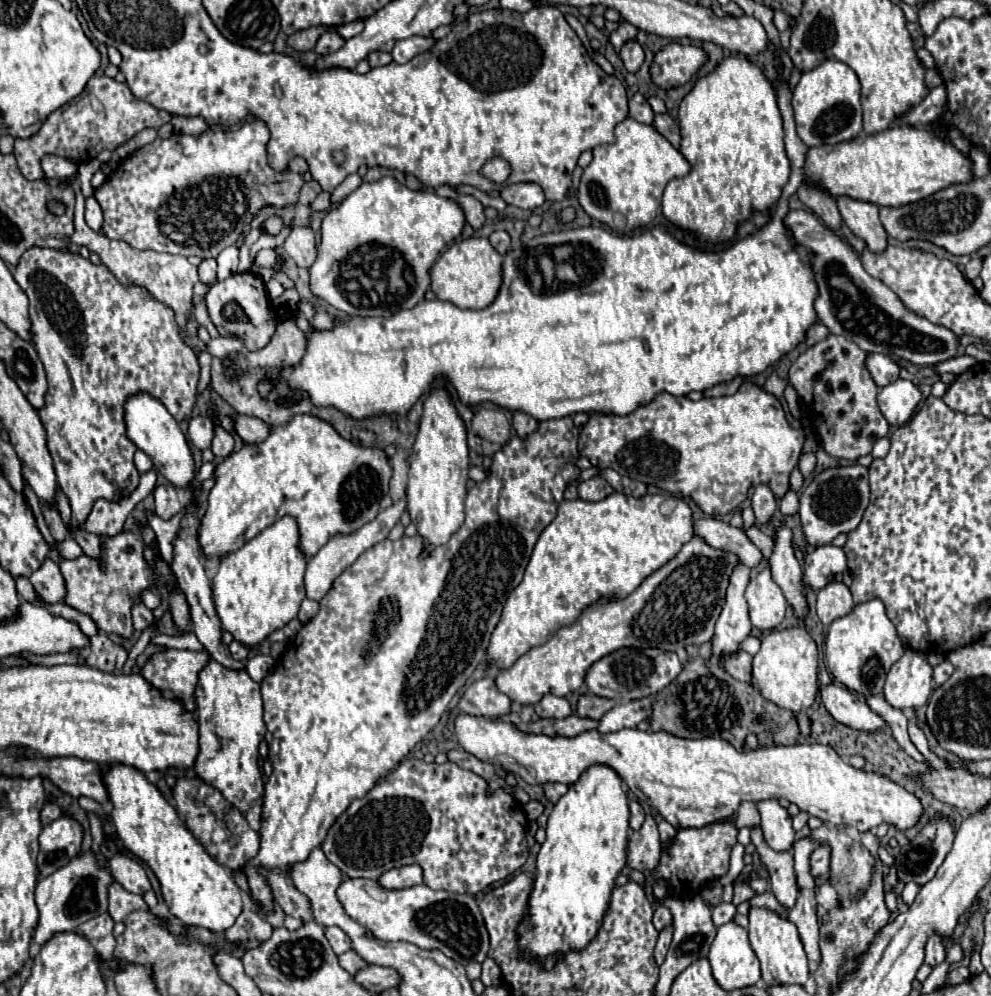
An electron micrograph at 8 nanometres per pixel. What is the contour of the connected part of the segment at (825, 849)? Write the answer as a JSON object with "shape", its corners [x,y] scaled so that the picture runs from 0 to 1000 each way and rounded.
{"shape":[[[825,847],[825,851],[819,855],[817,861],[817,871],[819,880],[834,880],[838,873],[838,849],[836,847]]]}

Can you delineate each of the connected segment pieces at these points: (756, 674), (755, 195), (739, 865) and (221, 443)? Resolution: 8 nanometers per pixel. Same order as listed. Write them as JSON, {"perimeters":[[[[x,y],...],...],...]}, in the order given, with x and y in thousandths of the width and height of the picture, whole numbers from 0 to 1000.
{"perimeters":[[[[811,629],[777,635],[769,641],[765,657],[759,661],[759,687],[783,709],[799,715],[817,711],[825,697],[825,651]]],[[[739,56],[739,58],[733,58],[731,62],[725,64],[725,68],[714,74],[712,78],[706,78],[700,88],[696,90],[696,94],[690,96],[690,100],[686,102],[686,110],[684,110],[684,120],[686,120],[686,137],[688,137],[688,143],[686,143],[686,153],[692,157],[692,161],[698,165],[698,171],[694,177],[690,179],[682,179],[682,181],[676,181],[672,191],[670,191],[670,197],[668,197],[668,215],[672,217],[674,223],[678,223],[680,227],[688,229],[688,231],[694,231],[698,233],[704,241],[708,243],[714,243],[714,245],[727,245],[727,243],[733,243],[737,239],[741,239],[743,235],[743,229],[757,221],[761,213],[773,213],[777,207],[781,207],[785,201],[787,201],[787,195],[789,195],[789,189],[793,187],[795,183],[795,177],[797,177],[797,161],[793,159],[793,151],[791,151],[791,131],[789,131],[789,116],[787,116],[787,110],[785,110],[785,104],[783,104],[783,94],[781,94],[781,88],[777,86],[777,82],[771,78],[769,70],[759,64],[757,60],[753,60],[751,56]]],[[[743,847],[741,851],[739,851],[739,861],[737,861],[737,873],[731,878],[731,880],[727,880],[725,884],[720,884],[720,886],[716,886],[714,888],[714,892],[718,892],[718,888],[727,888],[727,890],[733,890],[733,888],[737,888],[747,876],[749,876],[749,871],[751,871],[751,849],[749,847]]],[[[214,420],[216,422],[216,432],[218,432],[218,436],[216,436],[216,442],[214,442],[214,454],[216,454],[216,458],[218,460],[228,460],[228,458],[232,458],[232,454],[236,452],[236,440],[234,440],[234,436],[232,434],[228,434],[228,432],[224,432],[224,428],[222,428],[222,424],[220,424],[220,420]]]]}

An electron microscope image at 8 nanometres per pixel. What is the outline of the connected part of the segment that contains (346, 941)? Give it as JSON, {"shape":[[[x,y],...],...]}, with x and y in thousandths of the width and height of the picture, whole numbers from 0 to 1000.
{"shape":[[[341,930],[329,932],[329,942],[331,942],[331,946],[333,946],[333,950],[335,950],[335,954],[337,954],[339,958],[347,958],[347,956],[351,956],[351,954],[355,952],[355,944],[353,944],[351,938],[349,938],[347,934],[343,934]]]}

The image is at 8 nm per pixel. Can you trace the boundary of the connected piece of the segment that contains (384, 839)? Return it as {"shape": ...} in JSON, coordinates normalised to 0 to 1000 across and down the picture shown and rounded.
{"shape":[[[414,761],[404,765],[367,801],[361,801],[351,809],[351,813],[331,833],[325,853],[331,863],[353,882],[379,884],[398,869],[424,867],[432,892],[478,900],[494,888],[511,884],[531,865],[531,819],[525,805],[509,793],[492,797],[492,785],[474,773],[468,773],[458,765],[430,767],[428,763]]]}

